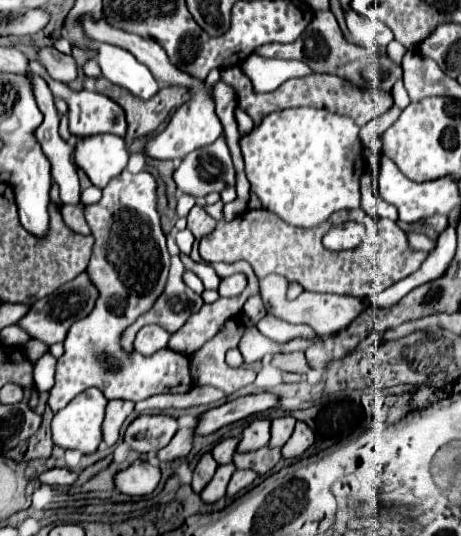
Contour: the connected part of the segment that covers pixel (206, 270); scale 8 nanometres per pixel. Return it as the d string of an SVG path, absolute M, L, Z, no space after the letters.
M179 253L179 257L181 257L181 261L185 263L185 269L193 271L193 273L203 281L205 289L217 289L217 287L219 287L219 277L217 277L217 273L213 271L211 265L203 263L203 261L197 263L197 261L193 261L189 255L183 255L183 253Z

